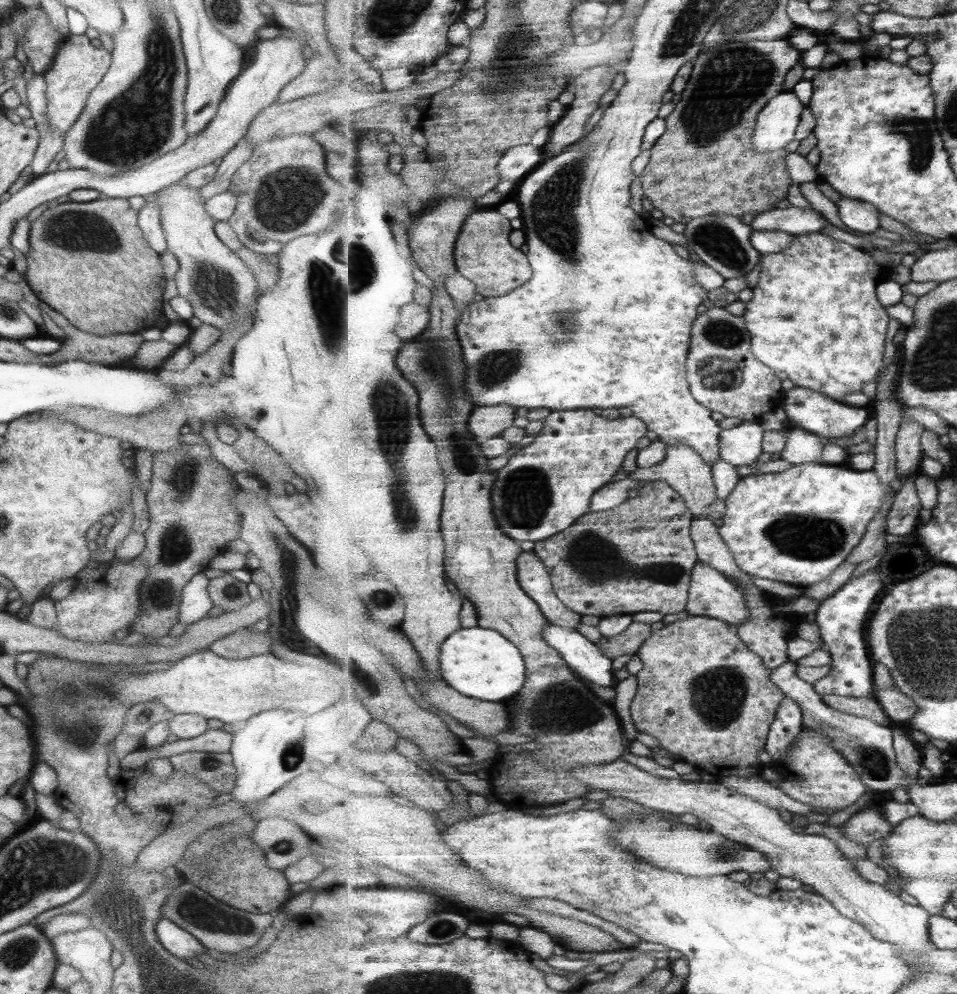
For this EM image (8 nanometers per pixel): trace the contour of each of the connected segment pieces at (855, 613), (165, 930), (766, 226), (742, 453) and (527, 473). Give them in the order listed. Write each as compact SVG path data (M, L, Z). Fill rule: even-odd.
M870 570L863 576L853 579L842 590L823 602L818 611L817 624L826 649L833 656L833 671L823 681L816 683L818 693L824 698L829 695L868 698L875 696L876 660L867 635L874 612L888 591L888 584L882 580L880 570Z
M160 917L156 921L155 931L160 944L178 958L197 958L208 949L193 934L167 918Z
M800 207L773 209L760 213L750 219L753 232L782 231L795 235L814 234L820 232L830 222L818 210L808 211Z
M759 420L743 421L723 430L722 458L734 466L754 464L765 453L765 431Z
M593 409L552 412L534 442L498 471L493 499L504 532L531 547L574 527L591 511L594 495L614 481L626 456L649 431L636 415L608 420Z

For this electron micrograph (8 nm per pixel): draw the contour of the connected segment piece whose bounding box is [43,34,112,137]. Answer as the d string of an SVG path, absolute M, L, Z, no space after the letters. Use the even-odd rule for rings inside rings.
M69 34L67 39L58 47L56 56L52 61L52 68L48 68L43 74L47 85L46 116L48 116L48 128L52 128L52 132L60 132L63 137L78 120L90 94L100 84L111 66L111 52L102 46L93 46L90 40L86 34Z

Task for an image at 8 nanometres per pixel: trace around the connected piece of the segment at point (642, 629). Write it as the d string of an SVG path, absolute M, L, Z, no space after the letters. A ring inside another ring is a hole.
M634 622L624 634L613 637L603 635L597 645L612 660L628 656L628 654L636 655L642 650L644 643L655 633L651 625Z

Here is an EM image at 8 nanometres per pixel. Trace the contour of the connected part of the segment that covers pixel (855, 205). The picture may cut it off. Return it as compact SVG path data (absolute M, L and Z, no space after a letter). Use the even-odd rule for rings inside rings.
M843 196L838 201L838 207L840 207L840 215L842 220L851 228L854 234L869 235L872 232L876 232L882 224L880 216L880 208L864 202L864 200L854 200L850 196Z

